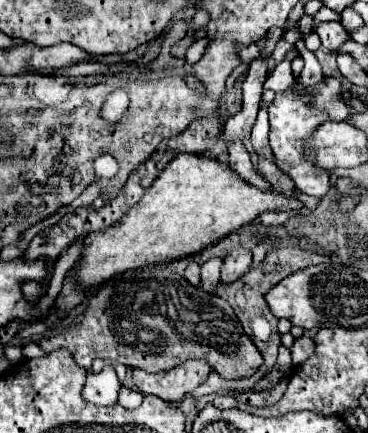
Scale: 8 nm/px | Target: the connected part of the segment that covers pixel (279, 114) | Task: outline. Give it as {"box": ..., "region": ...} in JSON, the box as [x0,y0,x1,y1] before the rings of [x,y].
{"box":[269,90,331,198],"region":[[[285,90],[285,92],[277,92],[275,94],[275,100],[269,104],[269,124],[271,124],[269,144],[271,144],[271,148],[275,152],[279,168],[283,168],[283,172],[293,178],[297,190],[301,190],[303,194],[315,196],[315,198],[323,198],[327,194],[327,190],[331,188],[329,172],[313,164],[311,150],[303,144],[303,140],[319,124],[323,124],[327,118],[325,118],[323,112],[309,110],[307,108],[307,100],[309,100],[309,92],[307,94],[297,94],[293,90]]]}

